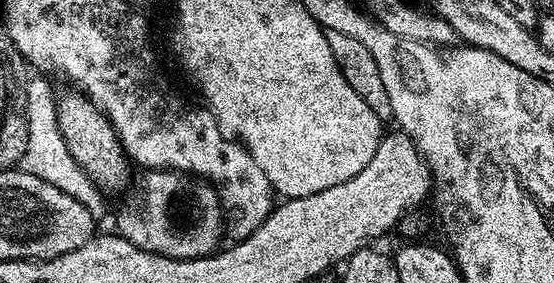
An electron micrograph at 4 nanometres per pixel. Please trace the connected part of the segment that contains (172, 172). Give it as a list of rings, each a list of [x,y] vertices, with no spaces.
[[[152,169],[144,172],[143,210],[140,213],[123,213],[119,217],[118,236],[129,239],[147,253],[160,253],[173,259],[209,257],[216,252],[220,244],[219,236],[223,233],[224,206],[214,185],[201,177],[189,173],[178,173],[175,169]]]

